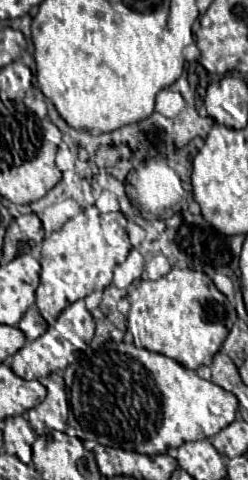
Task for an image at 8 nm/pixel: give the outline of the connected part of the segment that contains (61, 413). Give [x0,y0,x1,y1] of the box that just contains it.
[28,371,68,435]

